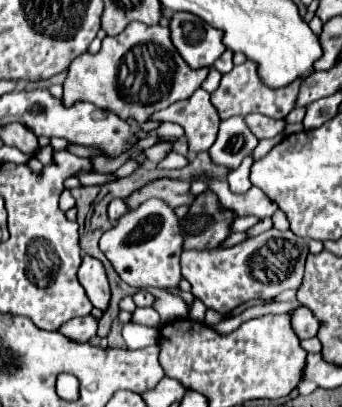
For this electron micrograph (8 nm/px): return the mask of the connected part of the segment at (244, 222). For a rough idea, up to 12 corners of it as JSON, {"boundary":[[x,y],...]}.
{"boundary":[[236,216],[230,230],[246,232],[259,222],[254,216]]}

